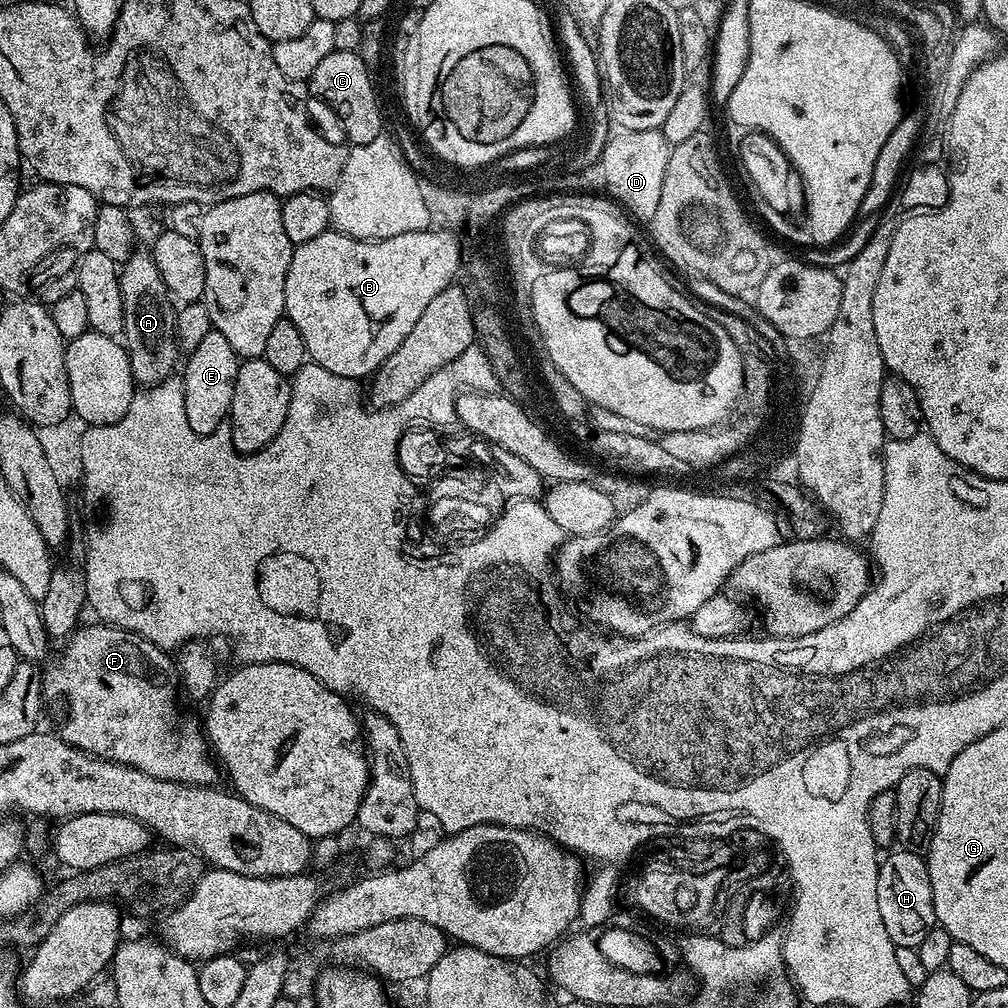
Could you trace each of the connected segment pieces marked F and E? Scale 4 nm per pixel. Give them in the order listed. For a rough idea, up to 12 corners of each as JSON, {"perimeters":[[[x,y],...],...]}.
{"perimeters":[[[77,627],[42,672],[55,735],[154,778],[217,783],[178,664]],[[215,330],[187,353],[186,422],[214,434],[229,419],[241,361]]]}

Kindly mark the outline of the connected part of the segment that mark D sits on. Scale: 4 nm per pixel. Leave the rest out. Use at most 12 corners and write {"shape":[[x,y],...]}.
{"shape":[[659,128],[616,130],[598,164],[611,199],[650,222],[670,145]]}

